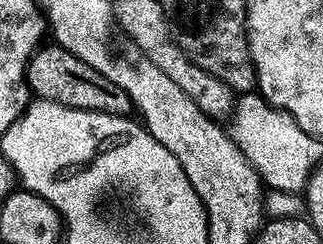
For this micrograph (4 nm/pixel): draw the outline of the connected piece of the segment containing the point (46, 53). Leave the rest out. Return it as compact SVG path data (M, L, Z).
M47 45L36 49L27 63L27 87L36 99L102 114L127 116L132 113L131 97L124 89L117 88L117 84L113 84L113 80L101 76L101 72L97 72L97 68L89 68L89 64L85 64L85 60L73 56L73 52L69 52L64 46Z

